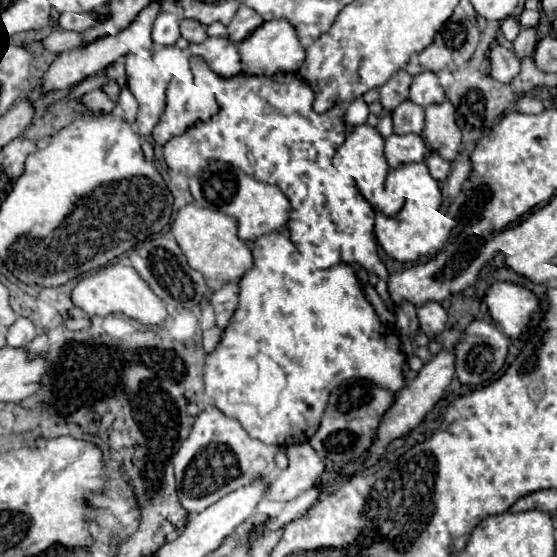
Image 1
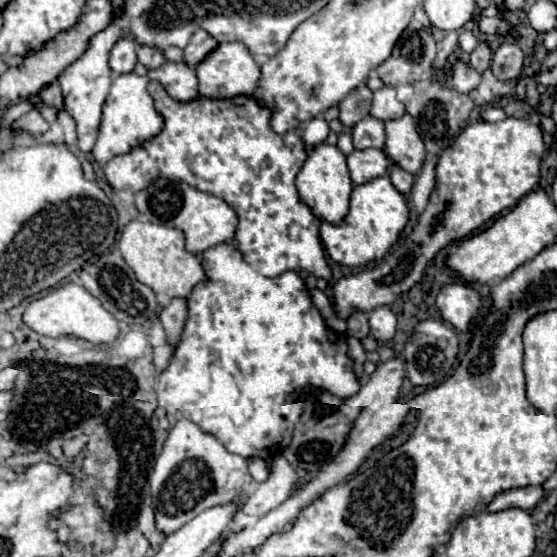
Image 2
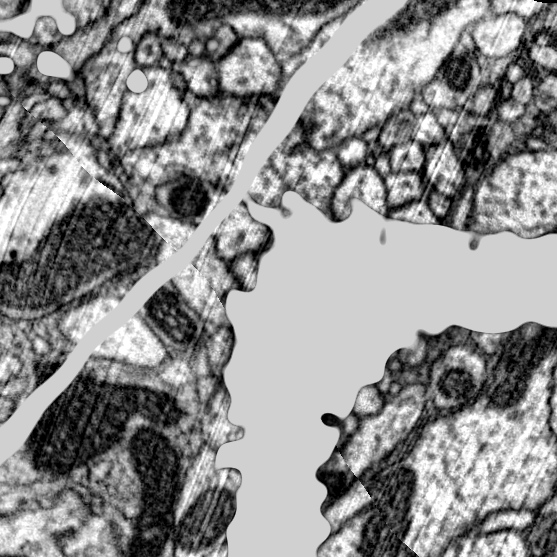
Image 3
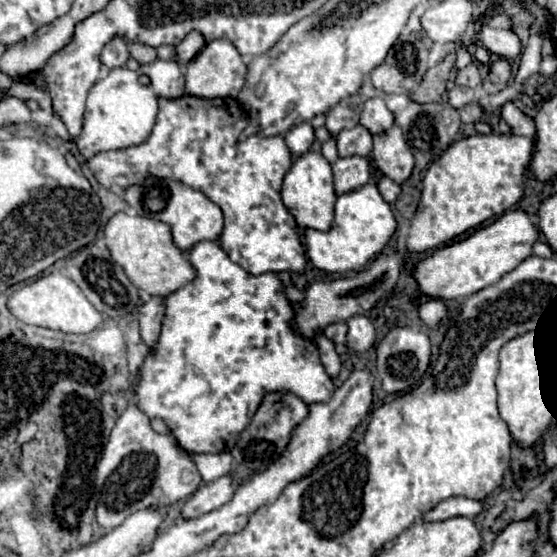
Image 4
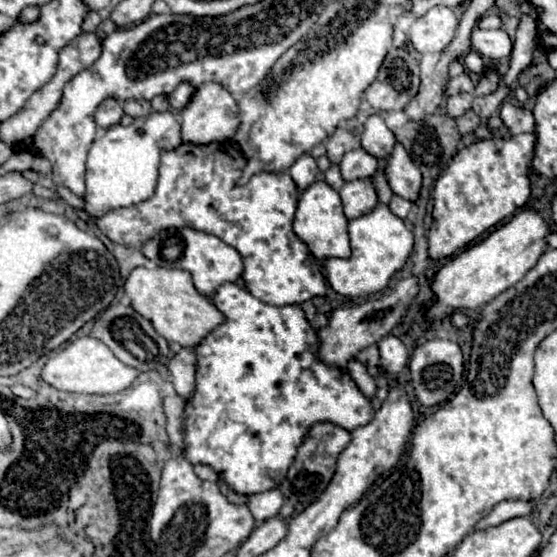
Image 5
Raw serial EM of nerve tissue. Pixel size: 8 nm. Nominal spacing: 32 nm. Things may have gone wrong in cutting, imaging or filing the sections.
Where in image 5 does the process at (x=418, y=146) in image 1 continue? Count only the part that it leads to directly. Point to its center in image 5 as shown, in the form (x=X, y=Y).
(x=359, y=198)

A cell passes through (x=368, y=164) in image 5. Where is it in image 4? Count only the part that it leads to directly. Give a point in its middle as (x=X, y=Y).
(x=357, y=142)

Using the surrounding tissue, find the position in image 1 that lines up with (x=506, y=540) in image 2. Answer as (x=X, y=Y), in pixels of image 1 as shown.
(x=525, y=541)

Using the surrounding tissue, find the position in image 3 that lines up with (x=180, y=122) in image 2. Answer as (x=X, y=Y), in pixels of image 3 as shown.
(x=202, y=116)

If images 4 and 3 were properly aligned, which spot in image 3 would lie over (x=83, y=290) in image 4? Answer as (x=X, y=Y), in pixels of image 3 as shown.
(x=150, y=324)

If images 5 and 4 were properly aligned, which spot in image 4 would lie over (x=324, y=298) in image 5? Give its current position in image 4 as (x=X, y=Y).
(x=301, y=271)

